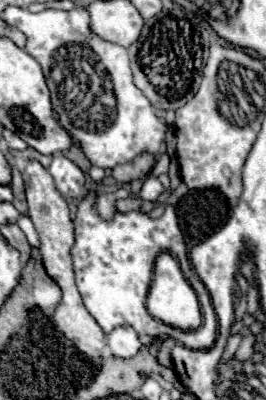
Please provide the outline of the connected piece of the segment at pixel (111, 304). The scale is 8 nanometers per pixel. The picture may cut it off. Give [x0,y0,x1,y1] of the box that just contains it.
[72,190,216,350]

